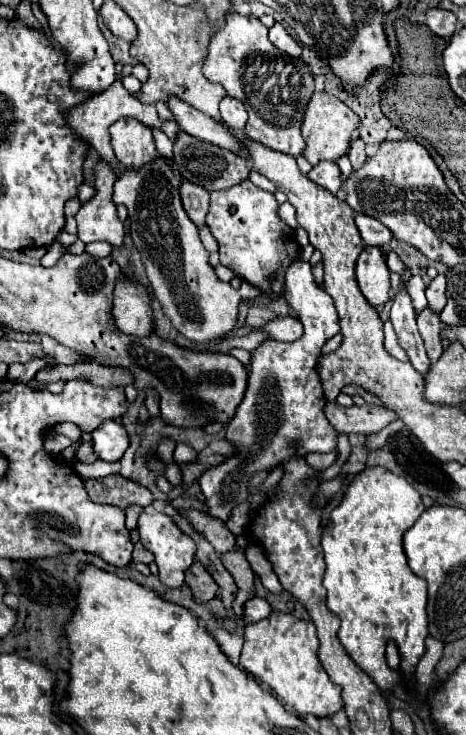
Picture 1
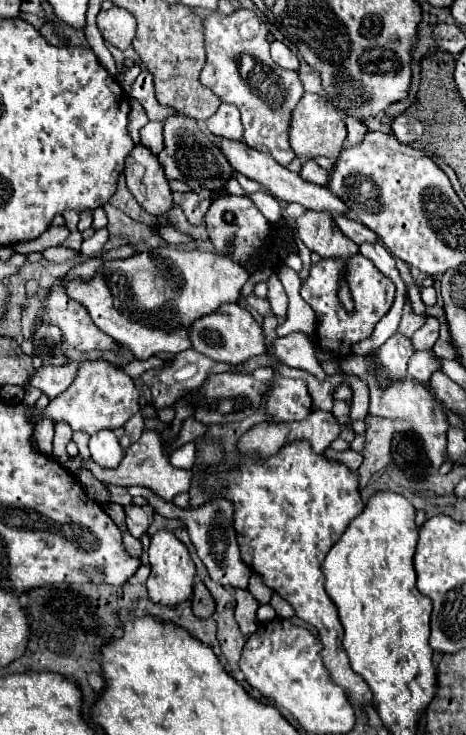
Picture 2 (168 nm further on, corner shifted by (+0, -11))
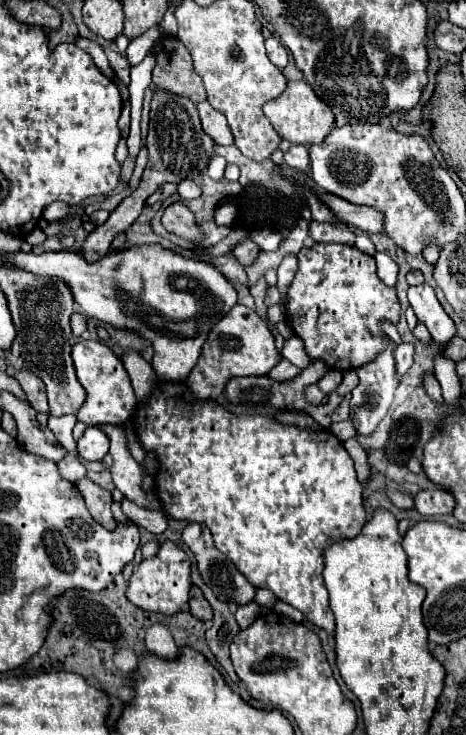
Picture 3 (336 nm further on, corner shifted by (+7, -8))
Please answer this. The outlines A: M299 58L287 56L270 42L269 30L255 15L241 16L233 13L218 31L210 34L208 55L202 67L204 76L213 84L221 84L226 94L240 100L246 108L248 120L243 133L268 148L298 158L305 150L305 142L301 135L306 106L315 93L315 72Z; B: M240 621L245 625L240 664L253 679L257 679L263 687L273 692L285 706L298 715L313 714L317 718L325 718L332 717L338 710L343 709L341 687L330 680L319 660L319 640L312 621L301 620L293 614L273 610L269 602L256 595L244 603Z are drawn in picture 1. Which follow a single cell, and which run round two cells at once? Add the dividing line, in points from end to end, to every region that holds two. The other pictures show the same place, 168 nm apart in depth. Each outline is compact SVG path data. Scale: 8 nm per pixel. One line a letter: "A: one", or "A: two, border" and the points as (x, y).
A: one
B: two, border (273, 611), (262, 619), (245, 625)

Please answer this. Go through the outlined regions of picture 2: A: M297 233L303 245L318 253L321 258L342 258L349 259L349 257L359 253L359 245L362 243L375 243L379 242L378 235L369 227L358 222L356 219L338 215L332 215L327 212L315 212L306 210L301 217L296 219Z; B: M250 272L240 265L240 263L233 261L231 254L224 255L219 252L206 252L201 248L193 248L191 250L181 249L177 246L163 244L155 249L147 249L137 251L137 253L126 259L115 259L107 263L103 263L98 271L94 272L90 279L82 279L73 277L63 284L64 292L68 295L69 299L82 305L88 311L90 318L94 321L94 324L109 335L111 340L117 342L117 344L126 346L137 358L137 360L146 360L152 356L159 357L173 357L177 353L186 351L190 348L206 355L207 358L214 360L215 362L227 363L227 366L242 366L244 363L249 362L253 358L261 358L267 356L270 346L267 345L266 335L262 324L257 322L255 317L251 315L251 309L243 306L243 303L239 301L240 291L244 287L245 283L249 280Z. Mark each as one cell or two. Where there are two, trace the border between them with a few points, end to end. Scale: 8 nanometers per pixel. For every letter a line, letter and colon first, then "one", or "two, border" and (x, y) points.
A: two, border (332, 215), (333, 224), (358, 246)
B: two, border (239, 302), (228, 302), (212, 313), (198, 318), (188, 330), (189, 339), (193, 347)

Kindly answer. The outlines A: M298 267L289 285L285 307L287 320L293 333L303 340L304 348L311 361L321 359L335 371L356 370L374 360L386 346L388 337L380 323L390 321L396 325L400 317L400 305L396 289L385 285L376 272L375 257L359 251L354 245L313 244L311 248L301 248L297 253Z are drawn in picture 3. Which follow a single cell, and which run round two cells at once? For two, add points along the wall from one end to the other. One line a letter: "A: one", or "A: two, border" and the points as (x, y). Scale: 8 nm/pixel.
A: one

